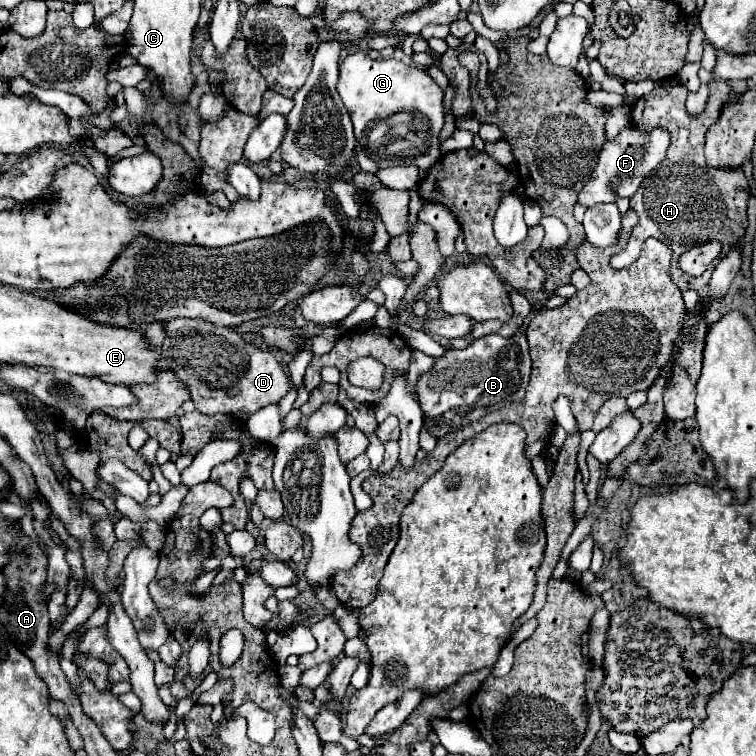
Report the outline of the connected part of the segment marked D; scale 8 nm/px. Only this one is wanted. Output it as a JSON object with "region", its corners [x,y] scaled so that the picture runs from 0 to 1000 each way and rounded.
{"region":[[[234,421],[221,426],[221,447],[213,455],[213,474],[221,479],[224,489],[245,503],[245,508],[250,508],[253,529],[258,540],[269,548],[335,548],[356,534],[369,534],[372,526],[382,519],[382,500],[358,466],[351,466],[337,455],[324,452],[319,442],[306,434],[290,434],[287,429],[271,423]]]}

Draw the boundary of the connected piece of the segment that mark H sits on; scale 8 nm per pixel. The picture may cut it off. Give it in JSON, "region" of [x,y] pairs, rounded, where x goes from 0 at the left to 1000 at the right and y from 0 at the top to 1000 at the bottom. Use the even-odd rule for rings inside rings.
{"region":[[[951,103],[938,106],[935,114],[938,114],[935,140],[922,153],[911,153],[906,148],[906,130],[909,130],[911,119],[903,111],[896,111],[888,119],[869,114],[864,122],[858,122],[856,127],[848,127],[840,135],[840,140],[835,146],[837,167],[851,175],[858,175],[861,169],[864,172],[880,169],[888,180],[888,190],[882,196],[880,212],[858,233],[851,235],[845,251],[832,262],[835,278],[840,278],[845,283],[845,296],[840,299],[829,328],[816,333],[808,341],[811,354],[816,354],[816,357],[832,354],[845,341],[845,325],[858,312],[872,315],[874,320],[885,323],[890,331],[888,365],[890,365],[890,373],[901,384],[927,384],[940,365],[940,357],[935,357],[927,368],[911,365],[903,357],[898,357],[898,341],[911,328],[948,317],[956,325],[954,339],[959,339],[967,331],[967,325],[972,325],[983,315],[985,302],[988,302],[988,265],[991,265],[988,249],[991,249],[991,243],[985,238],[983,225],[938,220],[933,212],[933,204],[930,204],[933,177],[948,161],[954,143],[962,135],[967,114]]]}

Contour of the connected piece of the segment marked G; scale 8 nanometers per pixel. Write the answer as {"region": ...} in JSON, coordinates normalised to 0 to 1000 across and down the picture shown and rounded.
{"region":[[[467,69],[462,71],[451,90],[448,90],[448,108],[446,122],[451,124],[451,132],[456,143],[464,151],[470,183],[480,193],[483,204],[501,220],[525,220],[525,217],[549,217],[557,225],[567,225],[583,206],[583,190],[581,190],[581,175],[589,164],[589,148],[586,148],[586,119],[583,114],[557,90],[544,90],[522,77],[512,79],[493,79],[483,69]]]}

